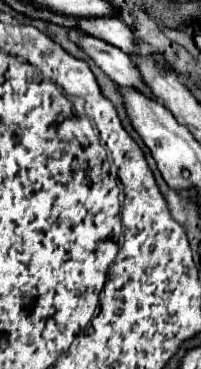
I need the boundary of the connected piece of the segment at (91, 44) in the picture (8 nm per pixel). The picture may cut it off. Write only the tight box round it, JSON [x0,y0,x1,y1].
[73,30,157,100]

